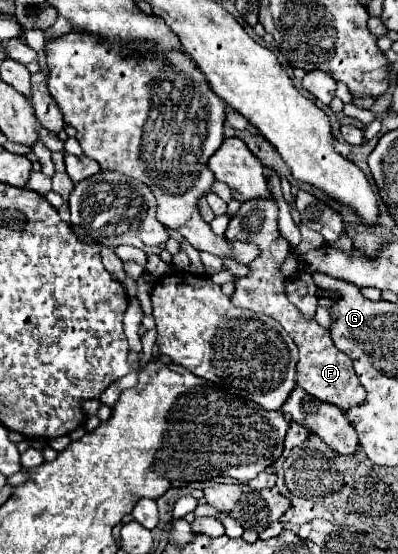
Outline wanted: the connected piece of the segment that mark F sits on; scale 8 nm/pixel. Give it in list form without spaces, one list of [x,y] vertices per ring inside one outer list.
[[[255,198],[253,202],[241,204],[239,212],[231,218],[229,228],[225,236],[229,240],[241,240],[241,242],[251,242],[261,248],[261,256],[255,258],[249,268],[249,276],[237,278],[235,282],[235,294],[231,296],[231,302],[239,308],[247,308],[253,312],[267,314],[275,318],[287,334],[293,338],[293,342],[299,348],[299,364],[297,364],[297,384],[305,388],[311,396],[335,404],[341,410],[349,410],[351,406],[357,406],[365,400],[365,388],[361,386],[351,360],[339,352],[331,340],[331,334],[327,328],[321,328],[315,320],[303,318],[303,314],[287,300],[285,296],[285,278],[281,276],[281,264],[291,252],[289,242],[279,234],[277,228],[277,218],[279,218],[279,206],[277,200],[273,198]]]

